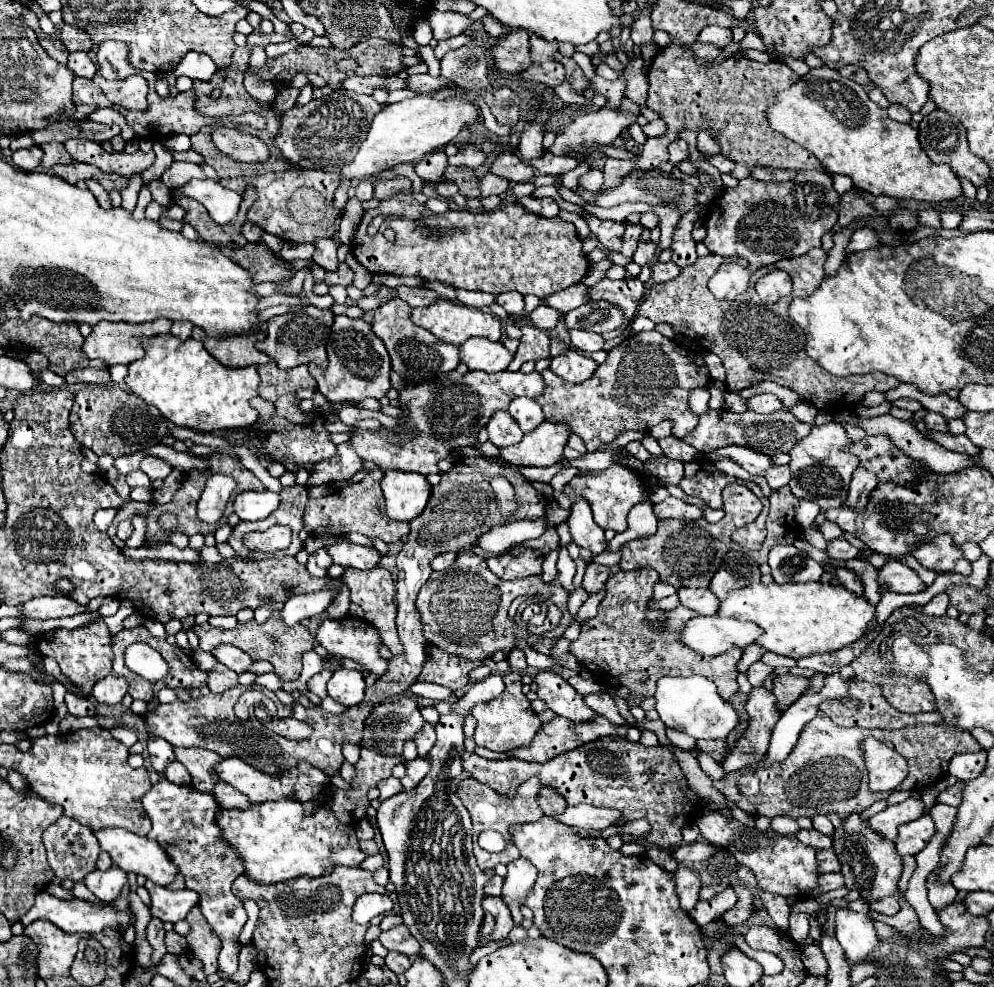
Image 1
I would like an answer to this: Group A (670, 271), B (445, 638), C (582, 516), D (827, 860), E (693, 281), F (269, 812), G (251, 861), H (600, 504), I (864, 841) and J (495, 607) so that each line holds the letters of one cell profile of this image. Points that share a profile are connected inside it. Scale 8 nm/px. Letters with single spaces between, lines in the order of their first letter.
A
B J
C
D
E
F G
H
I

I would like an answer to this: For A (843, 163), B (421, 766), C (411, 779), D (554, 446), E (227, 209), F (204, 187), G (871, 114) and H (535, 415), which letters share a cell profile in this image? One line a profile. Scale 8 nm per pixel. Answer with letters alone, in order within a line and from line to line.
A G
B C
D
E F
H

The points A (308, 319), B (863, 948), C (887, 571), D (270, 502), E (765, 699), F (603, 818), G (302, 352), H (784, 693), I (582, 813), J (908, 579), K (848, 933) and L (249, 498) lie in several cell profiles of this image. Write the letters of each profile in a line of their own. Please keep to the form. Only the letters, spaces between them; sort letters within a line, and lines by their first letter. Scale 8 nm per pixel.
A G
B K
C J
D L
E
F I
H

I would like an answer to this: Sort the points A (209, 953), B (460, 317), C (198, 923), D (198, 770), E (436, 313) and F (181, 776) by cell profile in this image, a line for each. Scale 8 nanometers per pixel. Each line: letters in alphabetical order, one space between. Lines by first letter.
A C
B E
D
F

